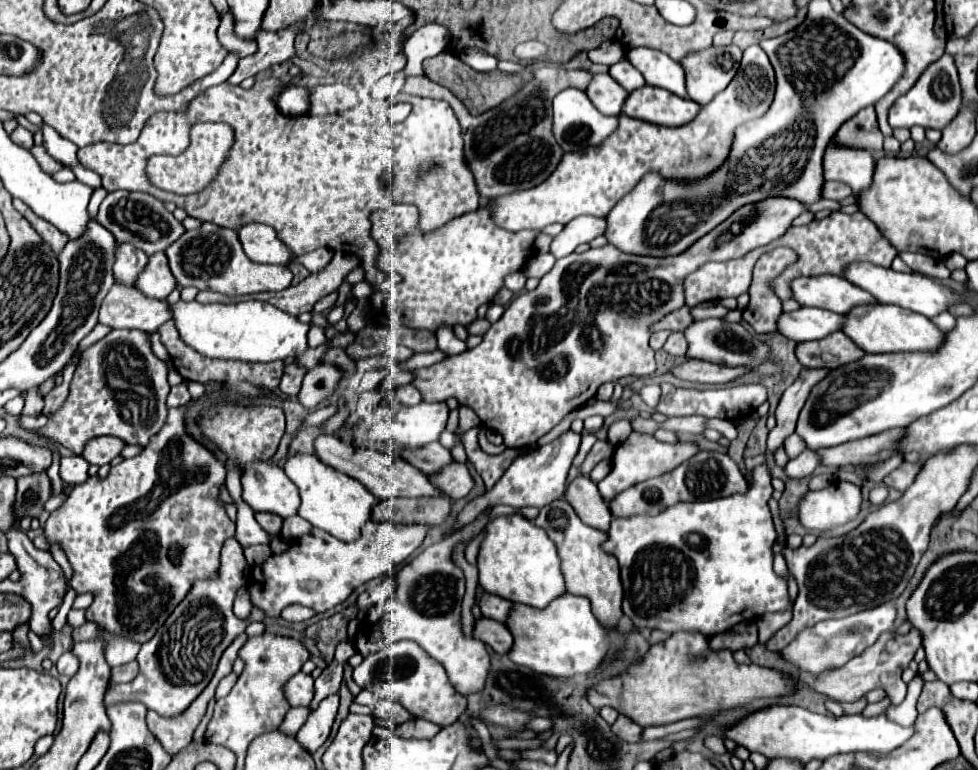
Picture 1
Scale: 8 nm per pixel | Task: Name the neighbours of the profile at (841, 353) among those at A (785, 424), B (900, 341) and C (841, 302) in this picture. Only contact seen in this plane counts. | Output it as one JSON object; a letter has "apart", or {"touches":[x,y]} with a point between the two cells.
{"A":{"touches":[817,367]},"B":{"touches":[853,341]},"C":"apart"}

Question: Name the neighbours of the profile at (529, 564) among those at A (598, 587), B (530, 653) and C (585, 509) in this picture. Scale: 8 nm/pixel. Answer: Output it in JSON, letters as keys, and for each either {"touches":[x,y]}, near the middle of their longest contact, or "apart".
{"A":{"touches":[556,552]},"B":{"touches":[538,607]},"C":"apart"}

